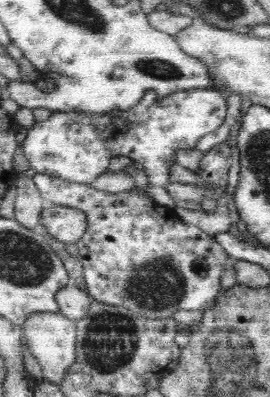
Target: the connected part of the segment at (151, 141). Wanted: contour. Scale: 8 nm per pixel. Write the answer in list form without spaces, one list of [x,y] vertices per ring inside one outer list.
[[[195,88],[181,90],[163,98],[149,91],[133,109],[123,111],[118,117],[112,117],[110,112],[105,114],[89,114],[88,112],[53,112],[47,120],[36,121],[35,126],[28,129],[27,136],[21,146],[30,166],[37,173],[48,174],[65,179],[67,182],[76,182],[89,185],[101,173],[105,173],[109,160],[113,157],[129,157],[139,165],[140,171],[146,173],[148,183],[141,188],[157,203],[161,210],[173,212],[176,199],[167,193],[165,186],[169,181],[169,168],[175,163],[178,150],[191,150],[196,142],[206,134],[215,132],[223,124],[226,117],[227,102],[224,94],[217,89]]]

